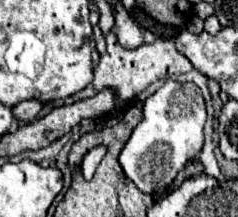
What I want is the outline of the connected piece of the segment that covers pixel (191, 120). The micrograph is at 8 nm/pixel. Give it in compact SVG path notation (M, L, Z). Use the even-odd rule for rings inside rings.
M166 80L166 84L144 102L142 120L132 130L130 140L120 152L120 166L124 174L144 194L168 190L176 174L184 168L184 164L196 158L196 154L200 154L200 148L204 144L202 134L204 122L206 122L206 108L200 88L192 82L180 84L174 80Z

